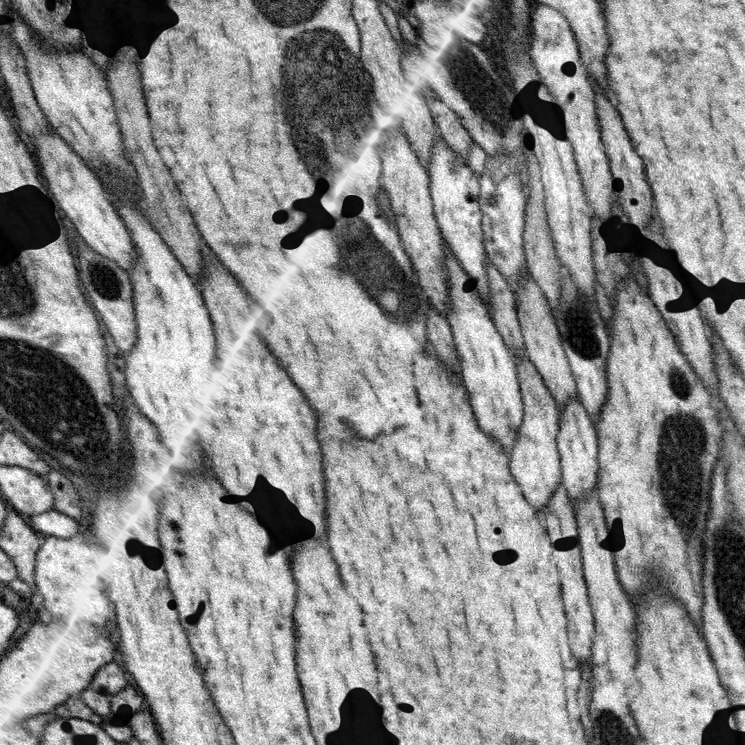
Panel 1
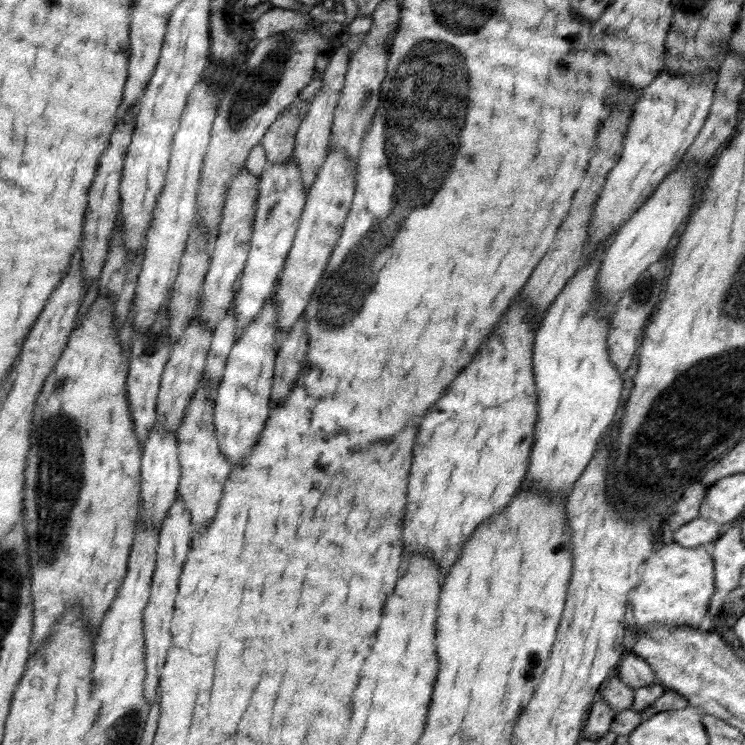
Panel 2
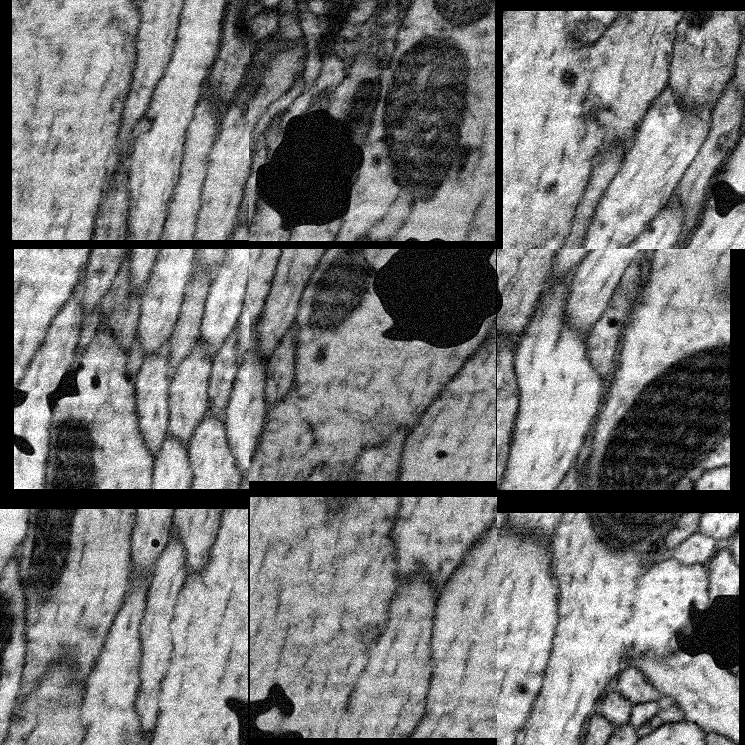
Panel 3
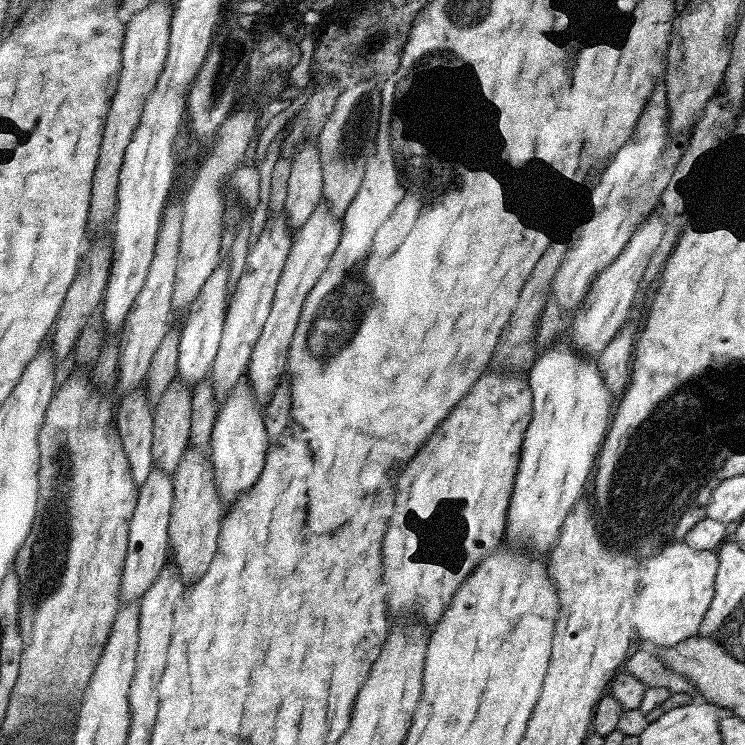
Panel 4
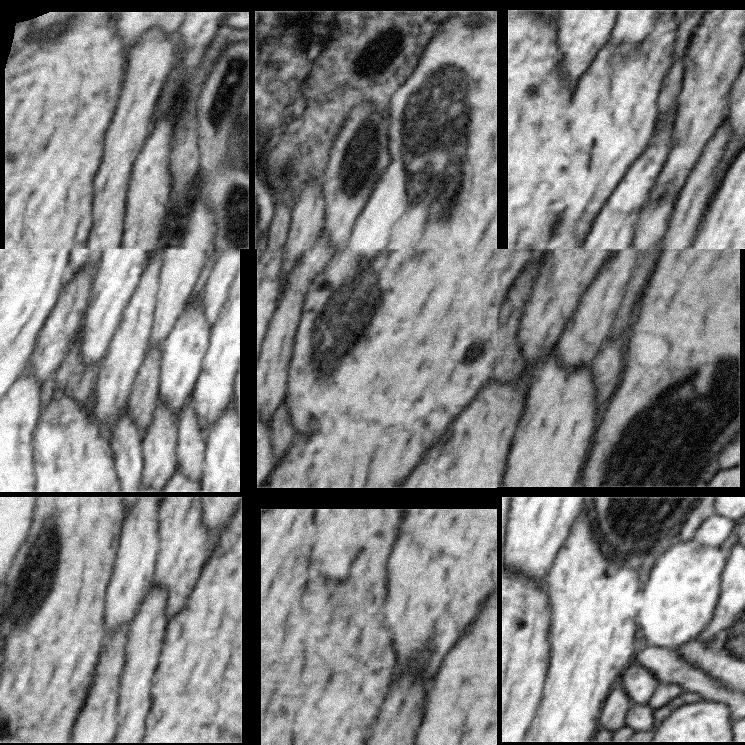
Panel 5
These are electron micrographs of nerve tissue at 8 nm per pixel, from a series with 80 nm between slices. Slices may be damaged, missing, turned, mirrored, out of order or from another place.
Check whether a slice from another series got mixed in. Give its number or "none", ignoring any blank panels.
none

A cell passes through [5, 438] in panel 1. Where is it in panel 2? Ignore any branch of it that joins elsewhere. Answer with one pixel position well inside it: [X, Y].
[742, 459]

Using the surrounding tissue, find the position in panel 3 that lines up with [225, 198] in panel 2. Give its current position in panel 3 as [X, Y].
[236, 189]

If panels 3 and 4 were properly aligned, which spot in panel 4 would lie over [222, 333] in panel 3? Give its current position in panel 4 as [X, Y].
[208, 341]

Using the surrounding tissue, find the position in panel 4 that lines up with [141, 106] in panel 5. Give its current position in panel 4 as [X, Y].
[137, 95]

